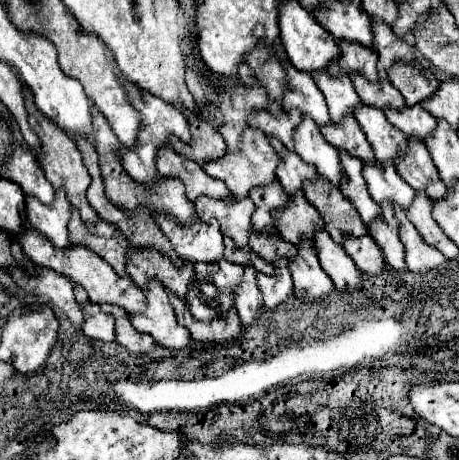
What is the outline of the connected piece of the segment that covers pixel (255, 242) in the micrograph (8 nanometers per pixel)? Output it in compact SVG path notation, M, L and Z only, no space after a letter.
M254 229L250 233L250 249L254 253L258 253L262 259L266 259L268 263L278 261L278 257L286 257L286 259L296 257L296 247L294 245L282 241L280 237L276 237L276 241L272 241L272 237L262 237Z

